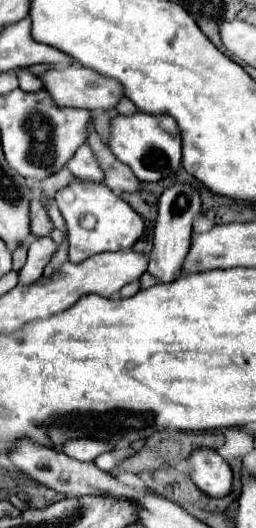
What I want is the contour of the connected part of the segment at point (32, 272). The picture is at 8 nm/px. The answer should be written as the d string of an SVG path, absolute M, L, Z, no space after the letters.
M41 237L31 241L29 245L29 257L25 267L21 269L21 281L19 283L33 283L39 279L39 275L43 273L45 265L49 263L51 255L55 253L57 243L51 237Z

